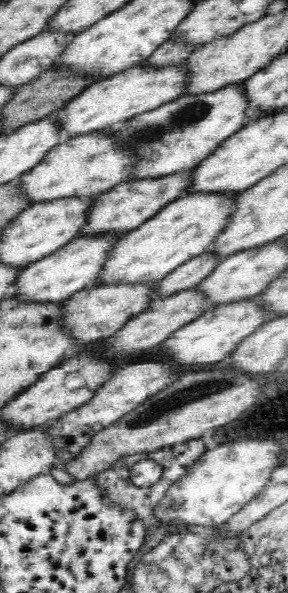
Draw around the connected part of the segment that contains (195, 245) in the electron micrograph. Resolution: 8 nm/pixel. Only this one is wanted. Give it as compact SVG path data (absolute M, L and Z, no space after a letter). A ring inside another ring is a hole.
M206 194L182 195L168 203L142 225L126 232L112 242L98 275L91 284L96 286L152 285L184 265L197 255L206 252L212 239L220 233L226 217L230 215L236 195Z

